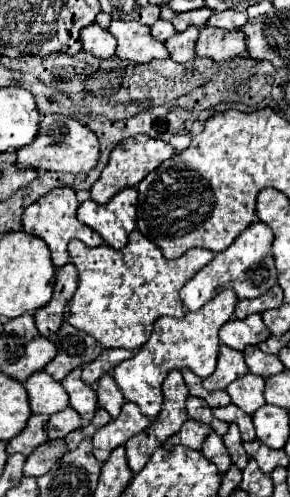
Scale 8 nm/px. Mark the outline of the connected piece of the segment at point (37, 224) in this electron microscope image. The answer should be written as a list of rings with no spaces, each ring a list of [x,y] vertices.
[[[63,186],[63,188],[53,188],[45,196],[41,196],[37,202],[27,206],[23,212],[23,230],[27,234],[39,236],[41,240],[47,242],[55,266],[67,264],[67,260],[69,260],[67,244],[71,238],[77,238],[77,240],[85,242],[87,246],[101,246],[103,244],[103,240],[101,240],[101,236],[97,236],[97,232],[93,232],[89,226],[85,226],[77,220],[77,216],[75,216],[77,208],[79,208],[79,202],[75,198],[75,190]]]

